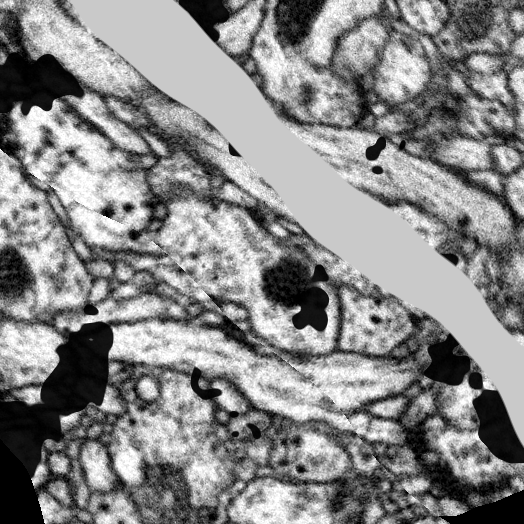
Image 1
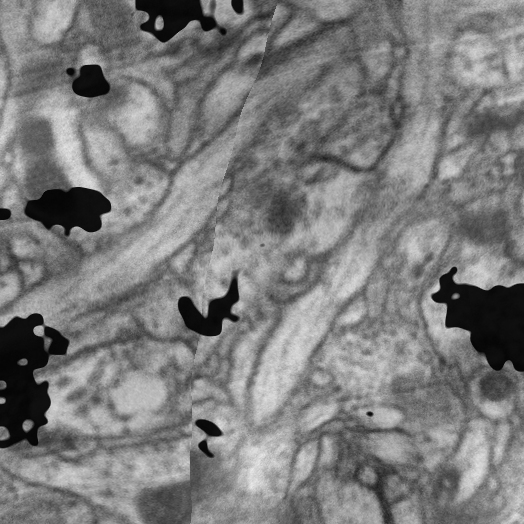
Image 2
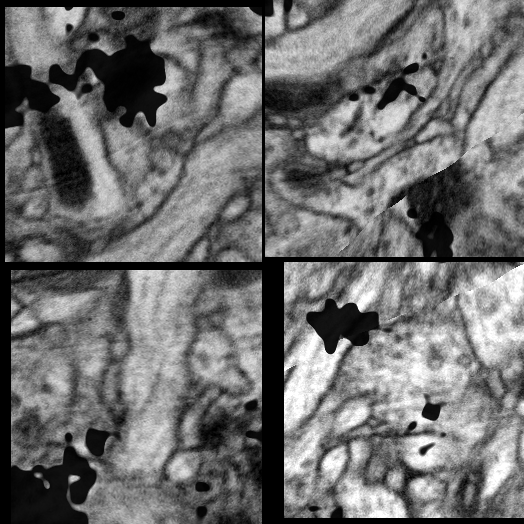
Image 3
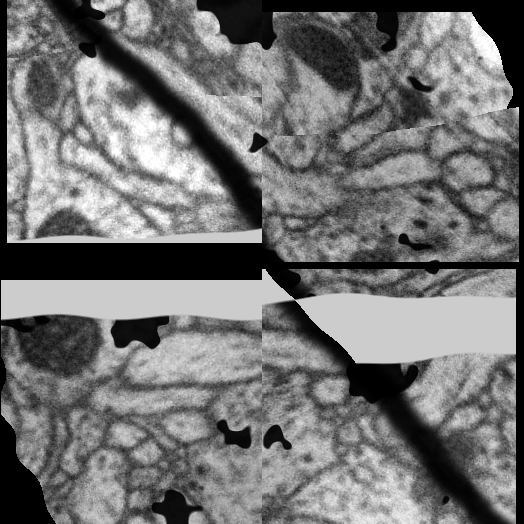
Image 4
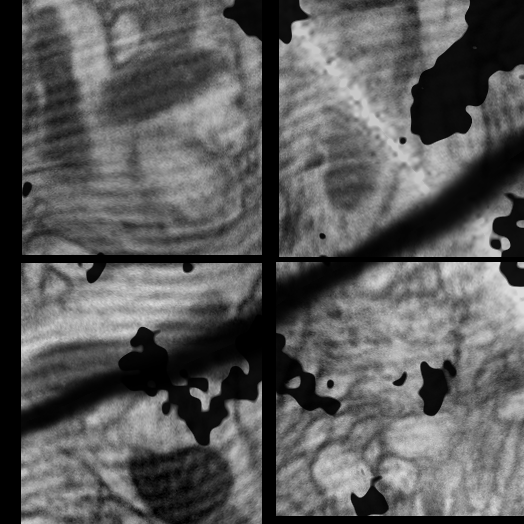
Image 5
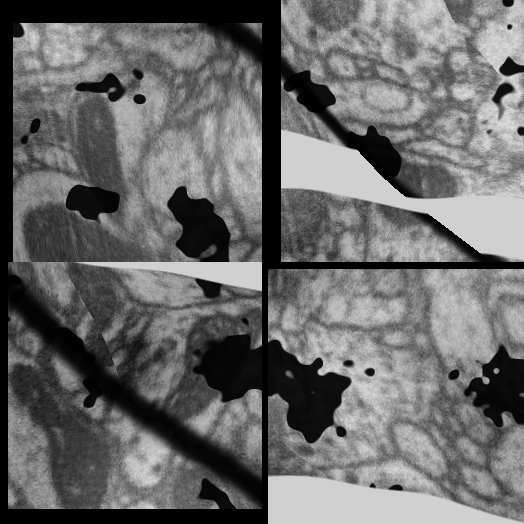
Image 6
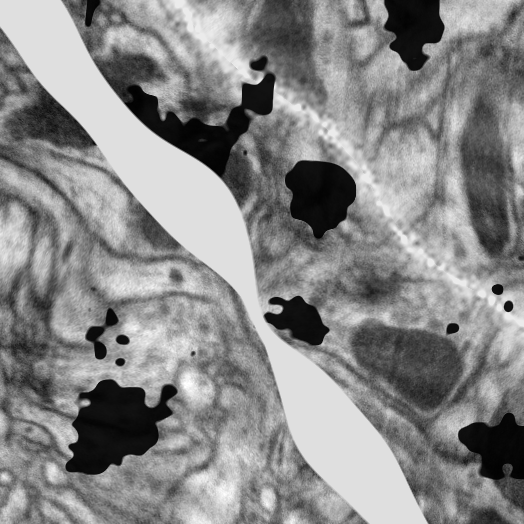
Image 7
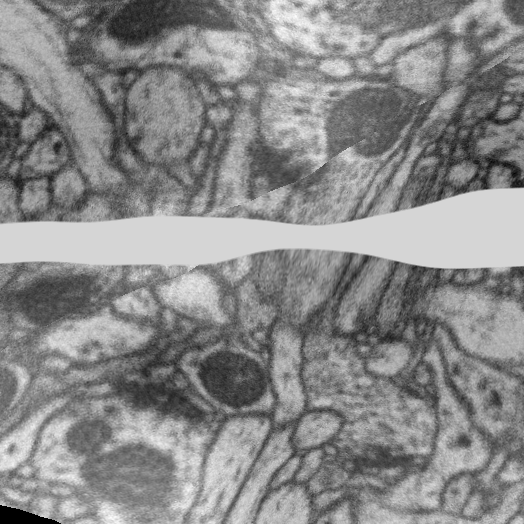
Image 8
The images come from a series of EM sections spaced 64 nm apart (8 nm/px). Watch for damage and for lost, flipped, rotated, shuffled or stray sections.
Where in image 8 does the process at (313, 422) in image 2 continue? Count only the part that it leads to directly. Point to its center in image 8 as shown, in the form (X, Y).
(316, 429)

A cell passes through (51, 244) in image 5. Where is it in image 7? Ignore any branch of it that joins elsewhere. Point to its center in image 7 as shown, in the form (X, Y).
(361, 42)

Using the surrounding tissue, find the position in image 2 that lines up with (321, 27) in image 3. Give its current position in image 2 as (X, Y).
(57, 280)

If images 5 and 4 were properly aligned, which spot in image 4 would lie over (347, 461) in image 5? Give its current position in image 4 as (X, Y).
(118, 479)

